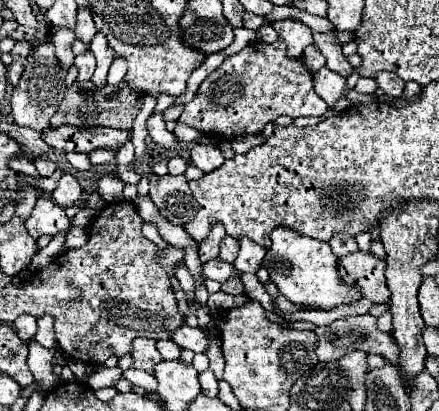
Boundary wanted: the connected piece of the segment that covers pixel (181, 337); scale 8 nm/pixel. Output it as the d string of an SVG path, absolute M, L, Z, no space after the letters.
M186 324L180 326L180 328L174 332L172 340L174 340L180 348L188 348L188 350L192 350L192 352L206 352L206 348L210 346L210 340L208 340L208 336L206 336L204 330L200 330L198 326L196 326L196 328L190 328L190 326L186 326Z

